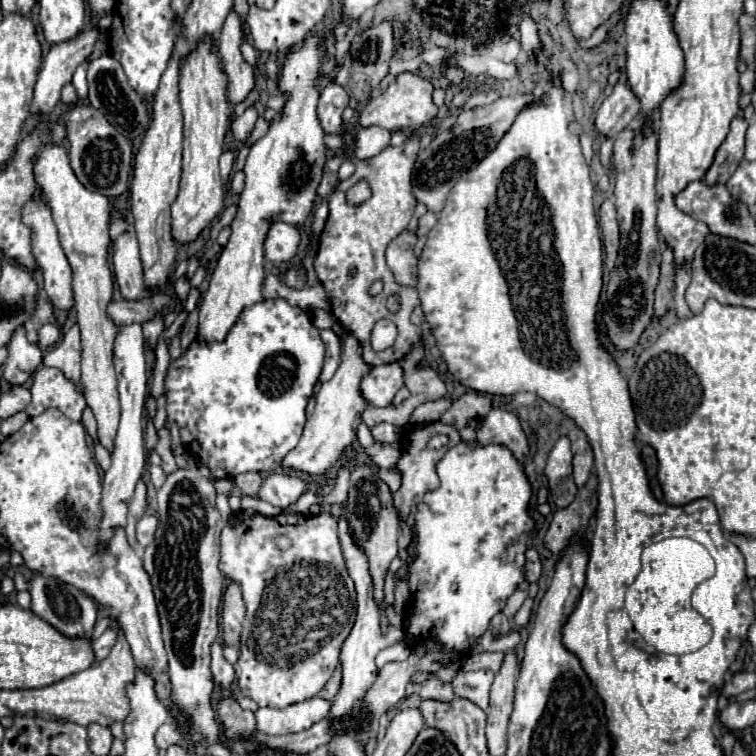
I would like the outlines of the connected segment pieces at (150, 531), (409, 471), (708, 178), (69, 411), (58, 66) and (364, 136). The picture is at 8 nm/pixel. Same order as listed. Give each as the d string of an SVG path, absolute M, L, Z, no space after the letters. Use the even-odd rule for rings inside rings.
M144 514L144 516L138 520L138 524L136 524L136 538L138 538L140 546L146 548L146 546L154 540L156 526L158 526L158 518L156 518L156 516Z
M430 422L430 424L410 424L408 428L402 430L402 456L400 460L396 462L396 470L400 472L402 476L402 486L394 492L394 506L398 510L398 516L400 520L406 520L412 506L418 504L422 500L422 496L426 492L432 492L440 486L440 480L438 480L438 474L436 474L436 464L442 460L442 456L446 454L446 450L428 450L426 448L426 442L436 436L436 434L446 434L450 438L450 444L456 446L460 442L460 434L458 434L458 428L456 426L450 426L450 424L442 424L442 422Z
M734 118L730 124L730 132L726 140L720 144L712 166L704 174L706 184L726 184L726 180L736 172L738 164L744 158L744 134L748 130L748 122L744 118Z
M38 368L30 392L32 400L26 408L28 416L38 416L46 408L58 408L70 420L80 422L82 412L86 408L86 400L82 392L78 392L76 384L62 374L62 370Z
M96 26L86 28L76 36L76 40L68 40L68 44L56 44L46 54L38 82L34 86L34 96L30 104L32 114L52 114L56 104L60 102L62 88L72 80L76 66L90 56L94 42L98 38Z
M380 126L360 128L356 134L356 144L352 148L352 154L356 158L372 158L378 152L382 152L390 144L390 132Z

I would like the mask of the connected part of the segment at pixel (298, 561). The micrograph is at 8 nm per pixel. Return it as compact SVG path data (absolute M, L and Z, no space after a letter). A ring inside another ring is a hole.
M238 512L234 516L238 524L234 528L226 524L222 530L220 570L230 580L240 584L246 602L242 648L236 662L238 686L244 696L256 700L260 706L284 708L288 704L308 700L324 688L338 666L342 642L350 634L356 620L356 590L342 556L338 520L334 520L330 512L322 512L318 516L278 514L272 518L262 514L246 516ZM278 536L288 536L292 542L290 548L278 550Z

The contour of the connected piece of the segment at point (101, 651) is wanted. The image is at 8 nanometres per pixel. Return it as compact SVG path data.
M106 628L106 632L100 638L94 640L92 646L94 646L94 652L96 652L96 658L98 660L102 660L102 658L106 658L110 654L110 650L116 644L118 636L120 636L120 630L118 628Z

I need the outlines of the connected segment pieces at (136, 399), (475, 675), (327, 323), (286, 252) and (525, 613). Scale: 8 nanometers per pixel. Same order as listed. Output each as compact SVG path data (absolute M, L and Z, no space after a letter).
M126 324L118 326L118 334L114 340L114 366L118 376L118 392L120 392L120 406L122 406L122 418L120 428L114 440L114 452L112 452L112 466L108 472L104 472L104 518L100 522L100 540L108 540L116 526L124 526L128 506L124 504L126 498L132 498L134 486L142 476L142 470L146 466L146 448L144 448L144 436L142 436L142 424L144 424L144 396L148 394L148 372L146 372L146 360L144 360L144 336L140 324Z
M460 670L456 678L452 680L456 696L462 696L482 710L488 708L488 692L490 684L494 682L494 672L492 670L476 670L476 672L464 672Z
M314 308L314 310L310 310L310 316L312 316L312 324L316 328L332 328L332 316L330 316L330 312Z
M274 222L266 242L264 242L264 250L266 250L266 258L272 260L274 264L280 262L290 262L300 246L300 232L296 226L284 224L284 222Z
M526 598L524 604L520 606L520 610L514 614L514 622L518 626L526 626L530 620L530 610L532 610L532 598Z

